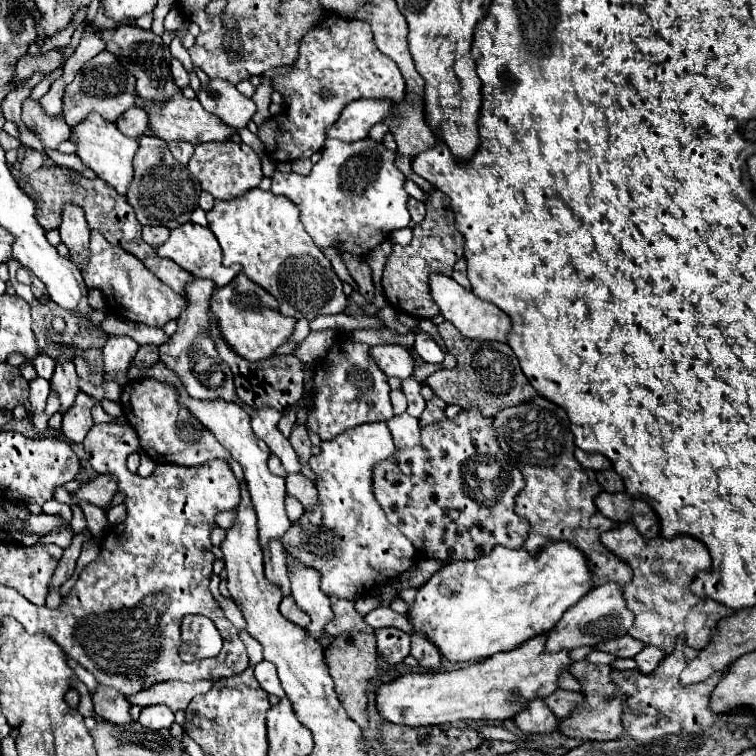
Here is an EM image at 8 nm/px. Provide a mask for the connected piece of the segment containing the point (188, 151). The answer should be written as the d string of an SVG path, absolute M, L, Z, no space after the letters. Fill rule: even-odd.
M186 141L168 143L168 149L170 149L170 153L174 155L174 159L176 159L178 163L182 163L182 165L186 165L186 163L190 161L192 153L194 153L194 147L192 147L190 143L186 143Z

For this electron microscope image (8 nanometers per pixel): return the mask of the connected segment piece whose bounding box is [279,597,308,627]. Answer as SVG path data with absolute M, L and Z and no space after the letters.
M284 597L279 605L280 612L292 623L300 625L300 627L306 627L308 623L308 617L294 605L294 601L290 597Z

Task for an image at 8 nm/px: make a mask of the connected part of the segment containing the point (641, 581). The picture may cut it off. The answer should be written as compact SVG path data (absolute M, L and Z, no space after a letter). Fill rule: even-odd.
M624 521L616 529L602 533L600 539L612 553L616 553L632 567L632 579L630 585L626 585L624 595L628 609L632 609L636 615L634 625L628 629L634 639L670 653L676 639L684 633L690 647L702 649L714 637L718 621L734 613L728 607L710 605L690 591L690 583L694 581L696 573L712 569L708 549L698 539L690 535L666 539L660 535L658 539L654 537L646 541L646 537L642 537L638 529L630 525L630 521Z

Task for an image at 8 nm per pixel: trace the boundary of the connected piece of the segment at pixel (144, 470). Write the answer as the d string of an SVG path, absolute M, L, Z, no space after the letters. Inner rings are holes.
M142 451L140 453L140 467L138 467L138 475L140 477L148 477L148 475L152 475L152 471L154 471L154 467L156 467L156 463Z

